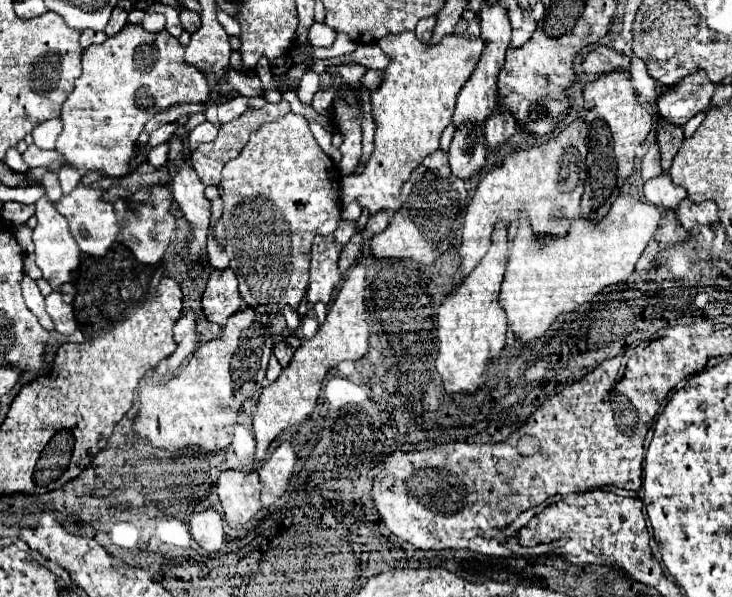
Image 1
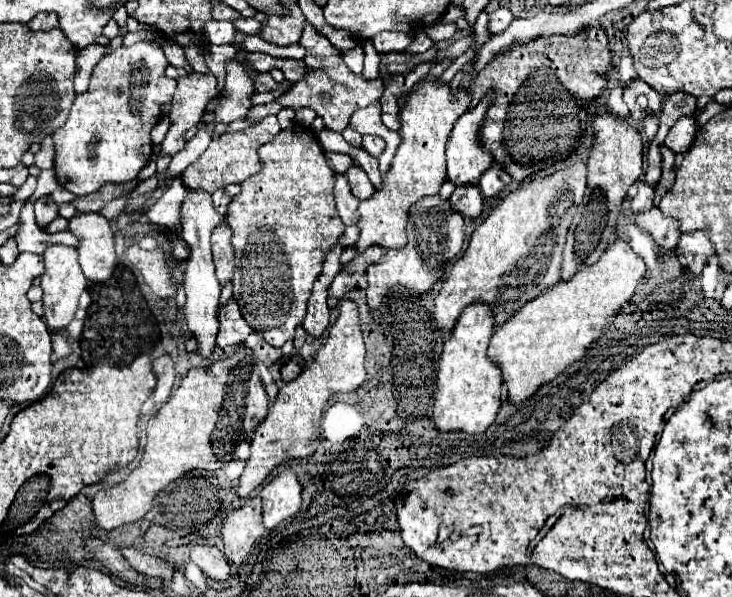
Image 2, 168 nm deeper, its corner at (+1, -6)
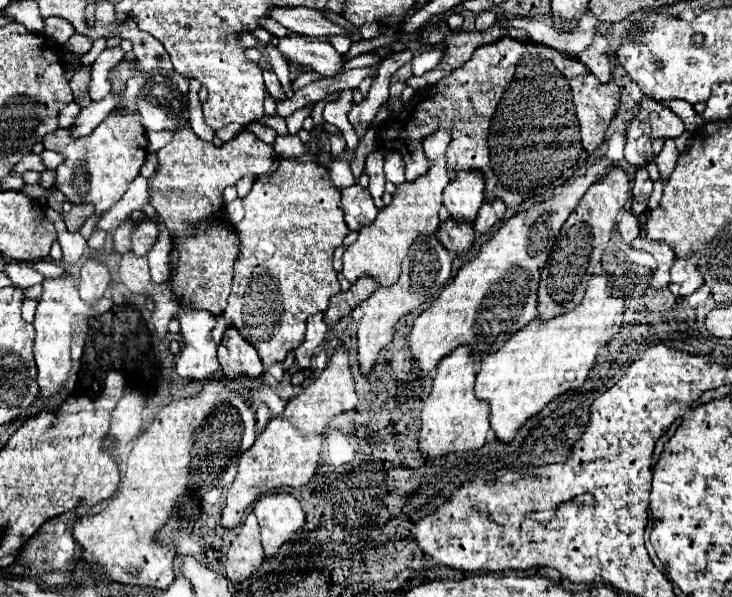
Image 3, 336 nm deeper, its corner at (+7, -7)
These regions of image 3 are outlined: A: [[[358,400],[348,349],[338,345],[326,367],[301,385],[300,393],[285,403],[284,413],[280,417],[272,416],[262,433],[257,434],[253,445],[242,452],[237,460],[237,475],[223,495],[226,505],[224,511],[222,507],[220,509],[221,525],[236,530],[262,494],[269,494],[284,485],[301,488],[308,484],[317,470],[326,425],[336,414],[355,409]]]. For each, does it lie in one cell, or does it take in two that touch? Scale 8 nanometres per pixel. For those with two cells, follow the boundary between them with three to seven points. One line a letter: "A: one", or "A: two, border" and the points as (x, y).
A: one

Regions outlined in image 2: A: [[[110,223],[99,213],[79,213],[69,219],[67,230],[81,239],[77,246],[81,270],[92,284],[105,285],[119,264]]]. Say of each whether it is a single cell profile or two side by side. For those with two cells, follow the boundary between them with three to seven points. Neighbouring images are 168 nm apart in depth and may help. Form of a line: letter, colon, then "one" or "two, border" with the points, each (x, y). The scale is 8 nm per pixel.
A: one

